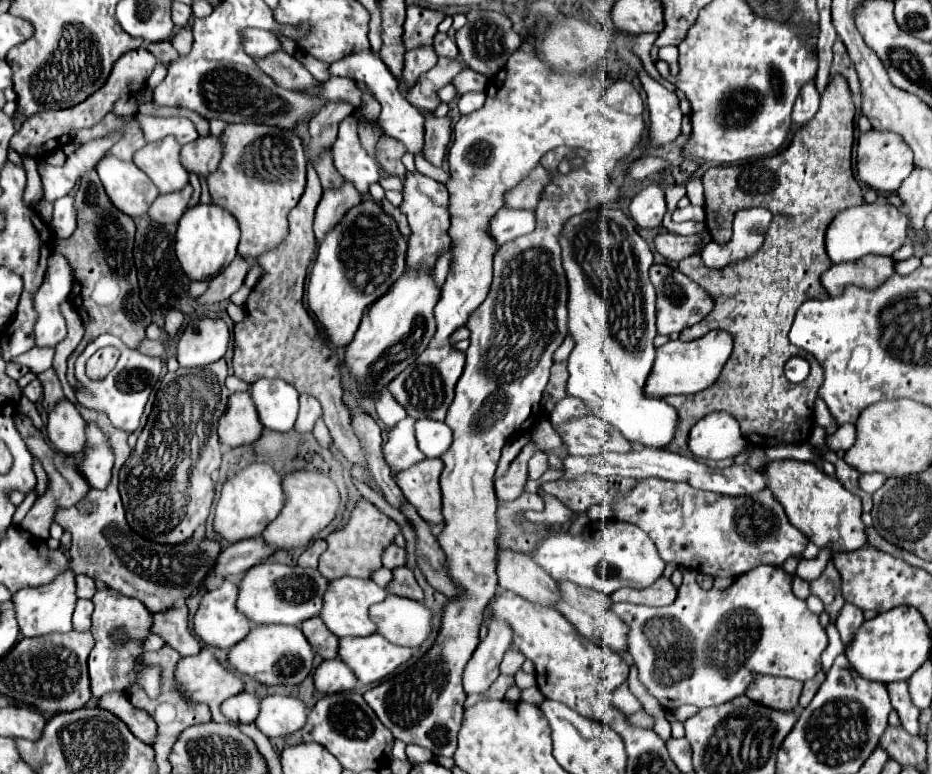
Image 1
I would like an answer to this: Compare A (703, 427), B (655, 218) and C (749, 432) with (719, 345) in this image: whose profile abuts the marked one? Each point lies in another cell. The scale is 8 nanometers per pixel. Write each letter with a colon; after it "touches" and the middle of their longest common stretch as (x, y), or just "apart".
A: apart
B: apart
C: touches (721, 369)

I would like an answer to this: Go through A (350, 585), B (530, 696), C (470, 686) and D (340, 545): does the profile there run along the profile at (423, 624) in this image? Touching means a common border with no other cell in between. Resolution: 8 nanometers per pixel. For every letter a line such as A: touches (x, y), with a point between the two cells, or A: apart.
A: touches (369, 615)
B: apart
C: apart
D: apart

